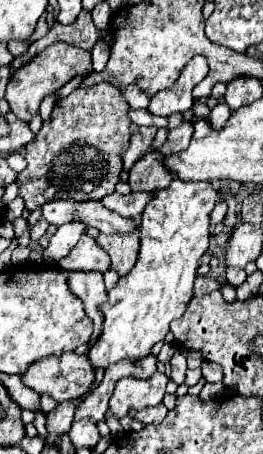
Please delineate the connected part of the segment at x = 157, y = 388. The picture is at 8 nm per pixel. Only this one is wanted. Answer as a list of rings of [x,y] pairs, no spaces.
[[[156,372],[146,380],[126,376],[116,384],[116,390],[110,398],[110,410],[114,412],[116,418],[122,418],[128,414],[130,408],[142,410],[148,406],[156,406],[162,402],[166,394],[166,382],[168,376],[160,372]]]

